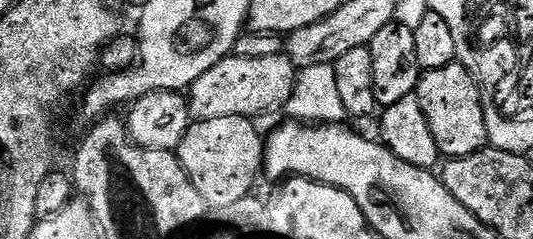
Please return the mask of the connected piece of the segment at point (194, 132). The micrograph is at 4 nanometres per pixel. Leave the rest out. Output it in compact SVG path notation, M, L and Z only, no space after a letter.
M230 115L195 120L174 154L190 181L194 181L194 189L202 193L205 204L215 209L238 201L238 197L253 190L252 182L264 166L264 144L265 140L256 132L256 123L249 116Z

